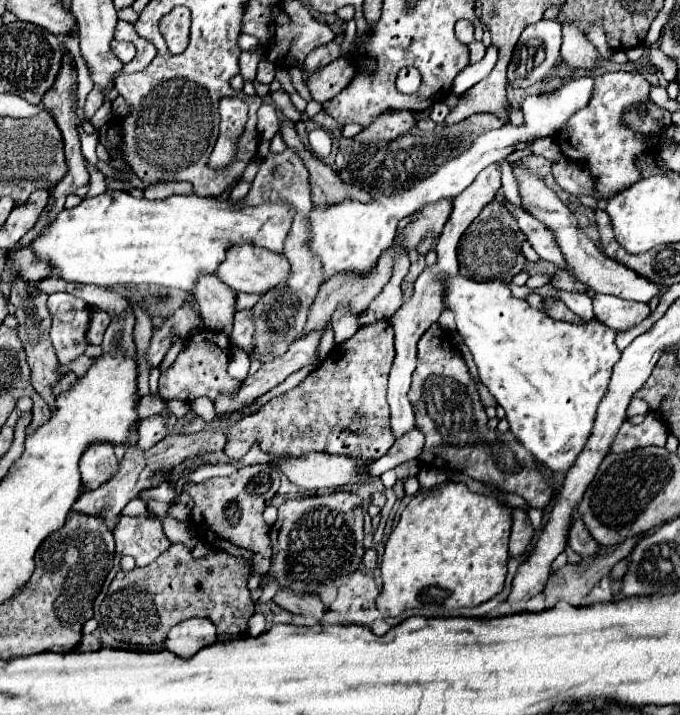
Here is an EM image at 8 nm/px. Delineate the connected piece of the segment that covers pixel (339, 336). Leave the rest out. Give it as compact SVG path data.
M340 306L340 308L336 308L336 312L332 314L330 326L334 328L334 340L336 340L336 344L346 342L346 340L352 338L354 332L360 328L360 324L358 324L358 314L352 316L350 306Z

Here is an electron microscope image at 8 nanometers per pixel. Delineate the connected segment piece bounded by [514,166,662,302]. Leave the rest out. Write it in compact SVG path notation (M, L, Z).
M516 166L514 168L514 176L516 176L518 184L520 184L522 202L526 204L526 208L530 210L530 214L536 216L538 220L542 220L550 230L556 232L558 246L562 248L562 254L566 256L566 262L570 264L570 274L574 278L578 278L580 282L584 282L586 286L590 286L594 292L612 294L612 296L626 298L626 300L650 302L652 298L662 296L662 290L660 290L658 284L646 280L644 276L638 276L634 270L626 268L618 260L604 256L596 248L596 244L578 228L576 216L566 208L566 204L560 202L560 198L550 188L546 188L546 184L542 184L542 180L538 180L538 176L534 176L532 172L526 172L522 166Z

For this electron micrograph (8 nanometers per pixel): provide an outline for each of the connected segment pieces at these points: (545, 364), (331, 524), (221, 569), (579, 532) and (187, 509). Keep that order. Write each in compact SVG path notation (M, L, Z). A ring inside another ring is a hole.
M464 276L450 278L446 284L446 308L456 312L456 328L474 358L480 382L506 410L510 432L538 462L550 470L568 472L592 434L598 404L606 396L612 368L620 360L616 348L618 332L596 318L582 324L552 320L544 312L530 308L526 300L514 298L510 288L496 280L474 282Z
M350 492L286 500L278 508L276 524L270 528L272 566L260 588L276 582L292 592L316 592L318 586L338 584L340 578L360 568L364 554L362 524L362 500Z
M172 544L154 564L114 576L100 606L102 626L116 640L130 642L138 634L150 644L162 644L172 626L192 616L204 616L218 628L220 642L244 638L248 620L254 614L246 582L246 564L242 560L230 560L222 552L208 552L204 558L194 560L188 548Z
M572 520L570 530L568 530L568 546L578 552L580 556L590 556L594 552L598 552L600 544L592 540L590 532L586 530L586 526L582 524L582 520Z
M184 492L181 496L170 506L170 514L176 520L182 522L188 521L190 519L190 514L193 508L193 500L191 496Z

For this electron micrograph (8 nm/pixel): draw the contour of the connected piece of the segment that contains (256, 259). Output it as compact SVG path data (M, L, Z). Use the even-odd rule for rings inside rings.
M244 242L244 244L234 244L226 250L226 258L218 266L216 276L236 292L262 294L262 292L266 292L266 288L272 288L274 284L282 284L282 280L286 280L288 272L290 272L290 264L282 254L270 252L266 248L258 248L256 244L250 244L250 242Z

